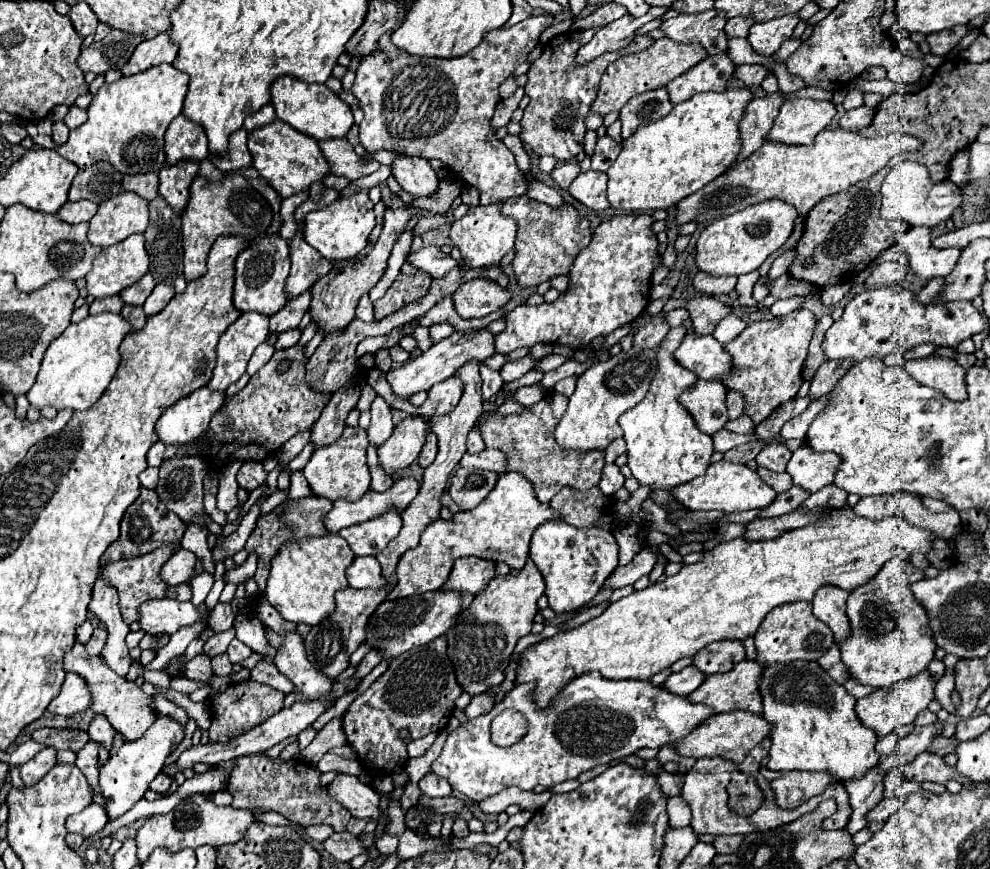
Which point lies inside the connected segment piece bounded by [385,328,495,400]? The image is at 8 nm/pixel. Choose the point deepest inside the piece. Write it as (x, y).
(442, 360)

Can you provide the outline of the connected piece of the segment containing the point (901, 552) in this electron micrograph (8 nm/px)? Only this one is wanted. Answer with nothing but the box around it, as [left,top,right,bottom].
[517,506,935,708]

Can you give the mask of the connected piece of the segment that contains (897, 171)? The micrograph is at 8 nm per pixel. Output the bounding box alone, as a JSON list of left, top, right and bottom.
[879,162,961,226]

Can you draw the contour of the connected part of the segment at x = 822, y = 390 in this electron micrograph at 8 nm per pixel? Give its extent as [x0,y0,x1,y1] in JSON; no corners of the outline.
[809,360,853,398]

